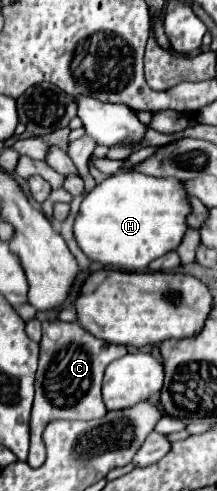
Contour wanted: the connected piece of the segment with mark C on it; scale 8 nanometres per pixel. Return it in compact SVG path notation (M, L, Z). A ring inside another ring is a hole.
M42 322L40 362L36 372L36 398L30 418L30 454L28 464L40 466L46 458L42 444L44 424L52 420L94 420L106 416L106 406L100 396L104 368L126 354L126 346L110 344L80 328L78 322Z

